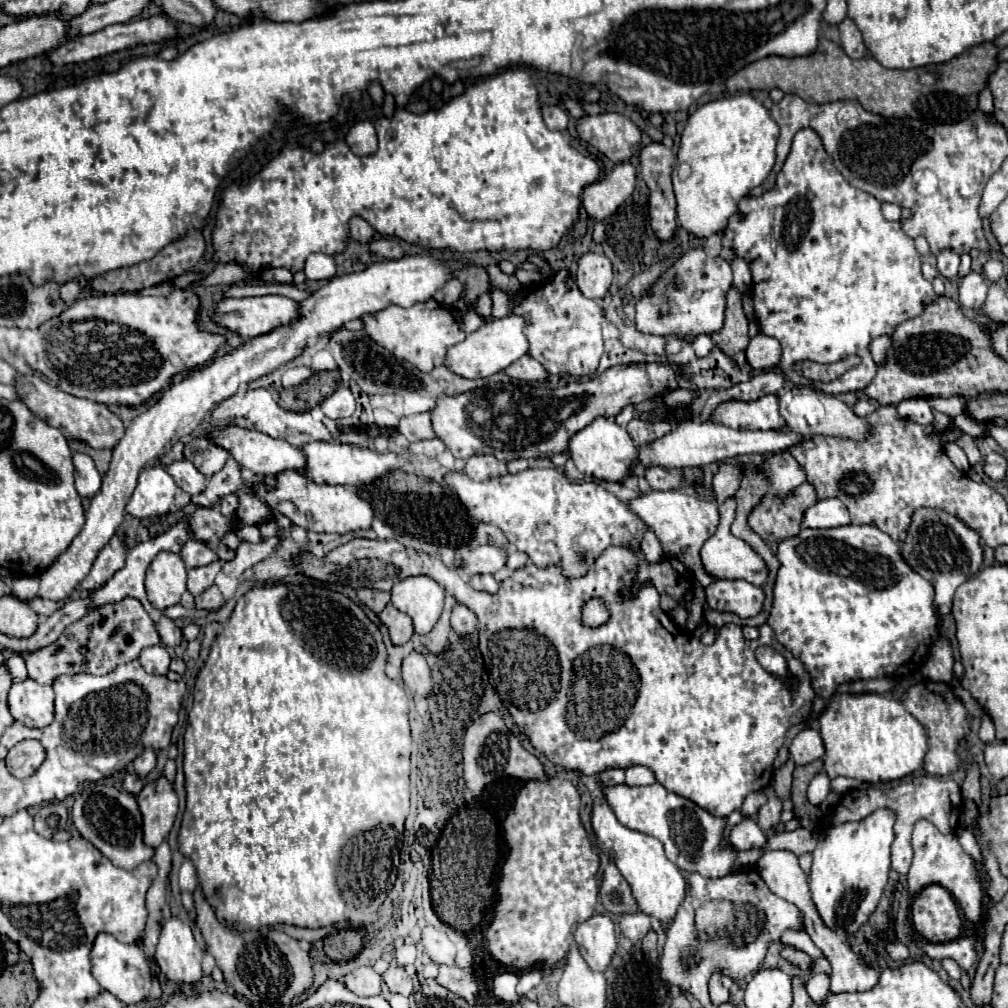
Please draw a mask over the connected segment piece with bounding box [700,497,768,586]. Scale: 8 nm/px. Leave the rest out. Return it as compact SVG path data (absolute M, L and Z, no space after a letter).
M728 498L718 506L720 521L716 532L704 542L702 546L702 564L704 568L708 568L708 572L712 572L716 578L724 578L724 580L748 580L750 584L760 584L764 586L768 580L768 564L760 558L760 554L746 544L742 538L736 538L730 531L731 515L736 515L735 498Z

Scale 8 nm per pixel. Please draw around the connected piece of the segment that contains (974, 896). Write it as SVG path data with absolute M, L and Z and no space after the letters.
M926 820L916 822L914 834L912 834L912 848L914 848L914 862L908 872L908 890L910 894L916 894L920 888L926 888L934 882L944 886L960 904L966 924L972 928L980 916L982 916L982 896L984 896L984 886L982 880L978 878L974 860L962 850L960 842L956 836L944 836L938 832L934 824L928 824Z

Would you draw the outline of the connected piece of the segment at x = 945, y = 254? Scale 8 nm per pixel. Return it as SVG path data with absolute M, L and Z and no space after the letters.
M942 248L938 254L938 270L944 278L956 280L958 278L958 266L960 266L960 254L952 248Z

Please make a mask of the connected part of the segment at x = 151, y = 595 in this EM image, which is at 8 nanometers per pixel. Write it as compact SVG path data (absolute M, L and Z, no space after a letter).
M162 550L146 572L146 594L156 610L164 610L180 602L186 590L186 566L180 554Z

